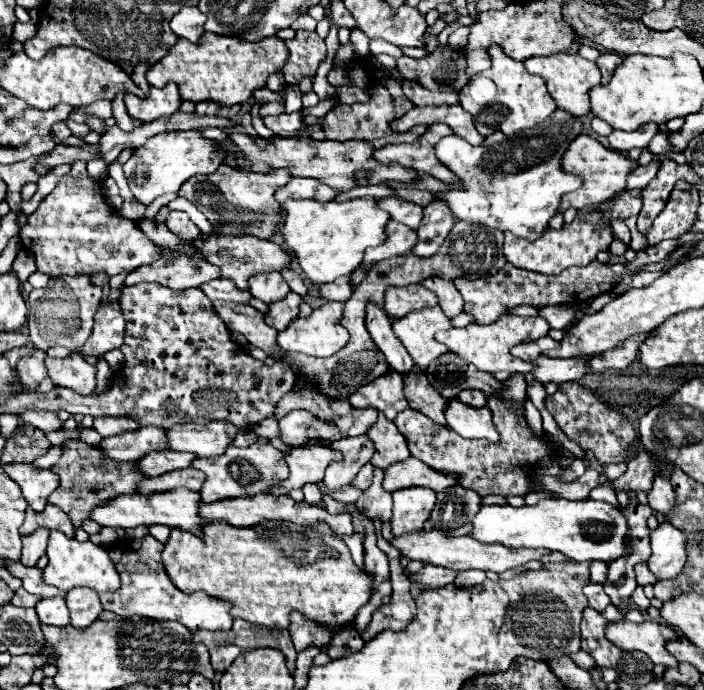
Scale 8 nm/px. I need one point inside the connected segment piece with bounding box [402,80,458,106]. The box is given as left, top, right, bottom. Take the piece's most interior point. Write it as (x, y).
(420, 96)

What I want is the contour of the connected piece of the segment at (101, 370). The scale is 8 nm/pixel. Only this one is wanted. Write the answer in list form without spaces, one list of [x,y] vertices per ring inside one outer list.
[[[100,358],[100,362],[96,364],[96,368],[98,368],[98,374],[96,374],[96,380],[98,380],[98,386],[96,386],[96,394],[100,394],[104,388],[108,388],[110,386],[110,378],[112,378],[112,372],[110,372],[110,368],[108,368],[108,364],[106,364],[106,360],[104,358]]]

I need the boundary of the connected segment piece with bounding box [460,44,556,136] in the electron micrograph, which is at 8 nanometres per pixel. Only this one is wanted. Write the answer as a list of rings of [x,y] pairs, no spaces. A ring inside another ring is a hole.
[[[492,44],[488,52],[492,56],[492,68],[472,76],[470,82],[464,86],[464,90],[460,90],[460,104],[466,112],[472,114],[476,130],[482,136],[490,136],[500,128],[504,134],[510,136],[546,120],[556,110],[556,102],[548,94],[544,78],[530,74],[522,62],[508,58],[498,44]],[[524,86],[526,86],[526,102],[524,102]]]

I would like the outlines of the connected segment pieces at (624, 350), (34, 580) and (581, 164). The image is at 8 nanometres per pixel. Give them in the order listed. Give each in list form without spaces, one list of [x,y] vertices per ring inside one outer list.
[[[628,338],[624,344],[620,344],[616,350],[606,352],[598,358],[590,360],[590,370],[600,372],[606,368],[616,368],[616,370],[626,370],[638,356],[638,346],[632,346],[634,338]]]
[[[6,560],[6,568],[18,576],[22,580],[22,586],[30,592],[30,594],[38,594],[42,598],[52,598],[52,596],[62,596],[66,598],[66,592],[62,590],[56,590],[56,586],[48,586],[46,582],[42,582],[42,570],[40,568],[28,568],[20,562],[14,562],[14,560]]]
[[[578,136],[568,152],[564,154],[562,158],[562,166],[566,172],[572,172],[576,176],[582,176],[584,178],[584,184],[582,188],[578,188],[576,192],[570,192],[562,198],[562,204],[560,204],[560,212],[568,210],[570,206],[576,208],[576,210],[582,210],[582,208],[588,208],[588,206],[596,206],[596,204],[602,204],[606,200],[610,200],[614,194],[622,192],[626,188],[626,178],[632,170],[638,168],[638,160],[632,160],[628,154],[620,154],[616,150],[610,150],[606,146],[602,146],[596,138],[592,136]]]

